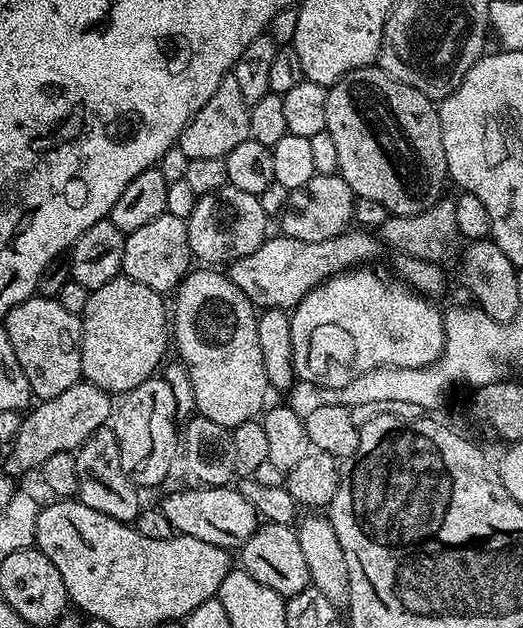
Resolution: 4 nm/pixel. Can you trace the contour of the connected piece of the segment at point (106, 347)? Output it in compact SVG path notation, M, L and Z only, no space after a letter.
M118 275L106 286L91 289L80 325L82 326L82 370L83 379L89 384L104 389L109 394L133 392L142 382L157 375L156 367L165 363L164 355L170 352L170 308L164 305L165 297L159 292L134 282L129 276Z

